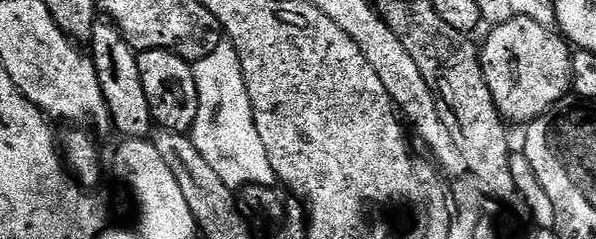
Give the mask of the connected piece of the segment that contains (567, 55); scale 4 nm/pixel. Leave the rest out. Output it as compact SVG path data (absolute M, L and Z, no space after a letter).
M527 17L508 19L508 23L495 25L489 31L486 42L480 45L482 70L488 91L492 91L492 99L507 122L535 121L571 92L574 53L561 32Z

